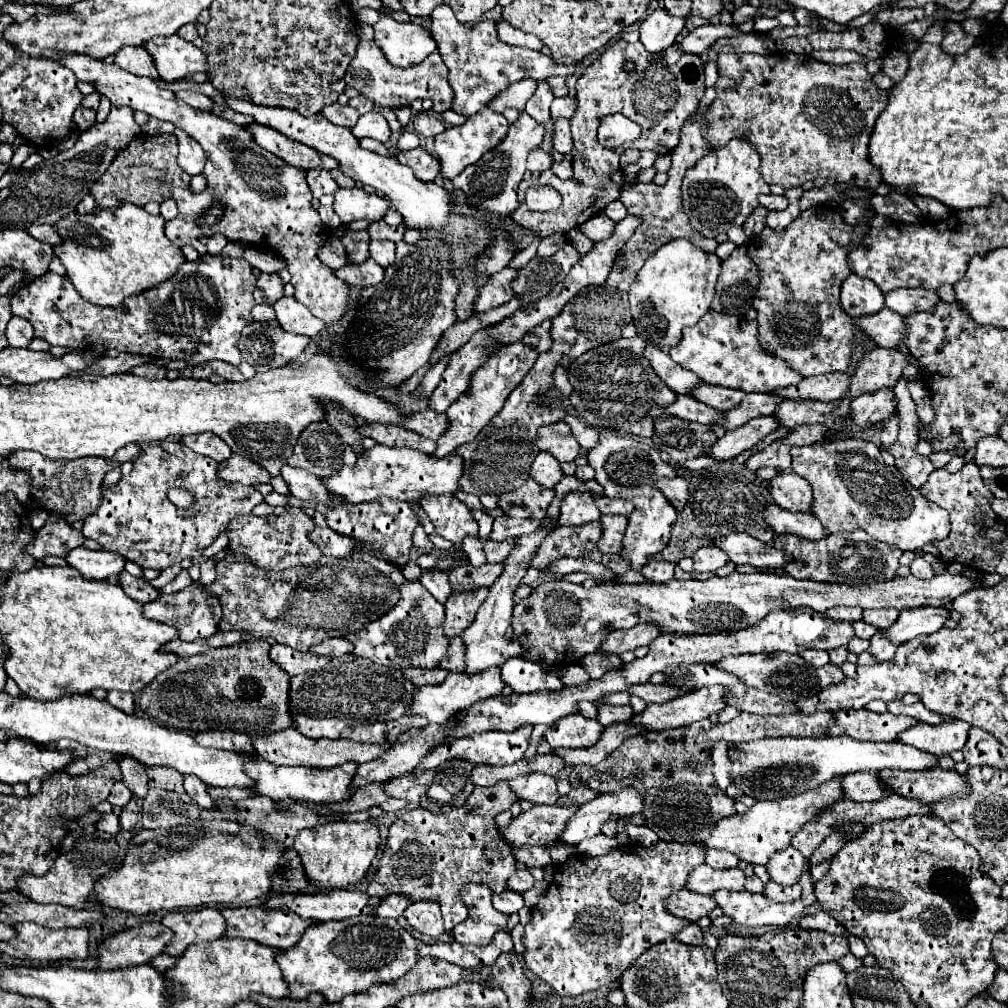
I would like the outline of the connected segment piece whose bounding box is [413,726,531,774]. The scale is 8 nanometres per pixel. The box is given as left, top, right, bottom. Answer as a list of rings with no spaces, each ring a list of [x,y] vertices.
[[[523,726],[523,728],[515,730],[515,734],[499,734],[499,732],[471,734],[467,738],[459,738],[451,746],[439,746],[439,748],[435,748],[431,754],[427,754],[417,764],[417,768],[413,770],[413,774],[421,774],[421,772],[427,772],[431,768],[437,768],[439,764],[443,764],[447,760],[465,760],[465,762],[471,762],[471,764],[489,764],[489,766],[513,764],[513,762],[517,762],[517,760],[523,758],[525,750],[529,746],[529,736],[531,736],[531,726]]]

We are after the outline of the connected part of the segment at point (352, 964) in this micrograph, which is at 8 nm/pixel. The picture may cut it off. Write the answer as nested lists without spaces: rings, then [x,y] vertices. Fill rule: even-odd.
[[[353,916],[337,922],[321,922],[309,926],[299,944],[281,950],[275,960],[289,986],[291,1000],[303,1000],[311,992],[319,992],[327,1004],[335,1004],[347,994],[359,994],[367,990],[371,984],[383,984],[401,978],[423,956],[443,958],[465,970],[471,970],[479,966],[493,966],[499,954],[509,950],[513,950],[513,940],[505,930],[499,930],[493,942],[483,948],[459,942],[429,946],[405,932],[395,918],[383,920],[377,916]]]

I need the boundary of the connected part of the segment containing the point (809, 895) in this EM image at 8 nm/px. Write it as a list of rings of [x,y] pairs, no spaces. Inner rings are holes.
[[[805,870],[803,874],[801,874],[801,880],[799,880],[799,884],[802,886],[802,895],[801,900],[805,906],[812,905],[816,901],[816,897],[813,892],[813,882],[811,880],[811,874],[809,874],[809,870]]]

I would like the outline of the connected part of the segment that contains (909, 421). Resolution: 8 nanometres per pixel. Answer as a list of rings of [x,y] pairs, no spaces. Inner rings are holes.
[[[903,374],[895,386],[897,414],[899,414],[899,436],[889,448],[881,444],[881,450],[891,452],[895,458],[897,470],[905,476],[905,480],[911,486],[919,488],[929,478],[929,474],[935,470],[935,466],[929,462],[929,458],[919,456],[915,452],[915,446],[919,442],[919,430],[915,430],[915,422],[919,420],[919,416],[915,412],[915,402],[911,400],[911,394],[907,390],[909,380],[917,380],[917,378],[911,374]]]

